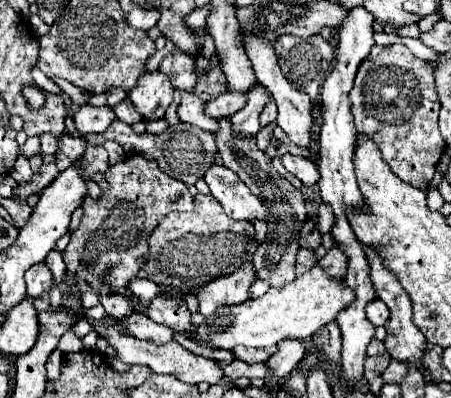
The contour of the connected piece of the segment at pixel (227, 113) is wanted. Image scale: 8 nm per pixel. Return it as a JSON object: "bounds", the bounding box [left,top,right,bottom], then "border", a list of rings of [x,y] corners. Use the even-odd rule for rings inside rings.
{"bounds":[206,92,248,118],"border":[[[224,92],[220,94],[216,100],[206,104],[206,114],[210,118],[230,118],[232,114],[236,114],[238,110],[244,108],[244,102],[248,102],[248,94],[232,94],[232,92]]]}

